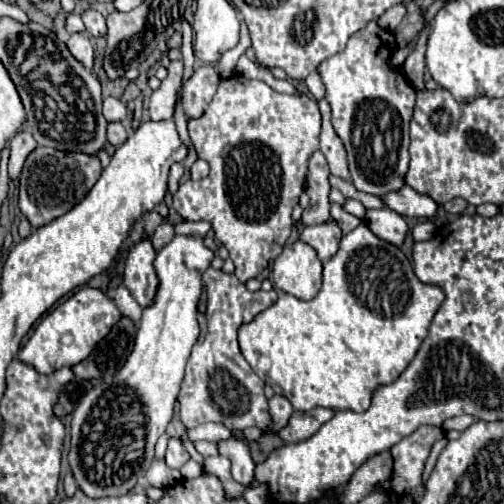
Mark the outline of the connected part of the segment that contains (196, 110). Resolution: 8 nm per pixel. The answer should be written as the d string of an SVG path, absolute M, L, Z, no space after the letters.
M202 65L198 69L194 69L192 77L186 79L178 91L178 97L182 99L182 107L184 107L184 115L186 119L198 119L208 103L212 101L216 89L220 83L220 75L216 73L214 65Z

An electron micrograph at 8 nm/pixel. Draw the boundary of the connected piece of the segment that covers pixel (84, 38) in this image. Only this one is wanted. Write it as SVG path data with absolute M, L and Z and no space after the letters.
M74 33L70 35L68 39L68 49L70 53L88 69L92 69L92 63L94 63L94 53L92 53L92 43L90 43L90 37L88 33Z

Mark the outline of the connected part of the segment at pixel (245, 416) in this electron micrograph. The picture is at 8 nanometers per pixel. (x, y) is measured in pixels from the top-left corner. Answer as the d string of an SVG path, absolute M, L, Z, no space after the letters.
M208 267L202 275L206 295L208 295L208 333L204 341L192 347L192 355L186 363L186 375L180 387L180 419L190 429L200 423L216 421L224 423L228 429L246 429L258 427L268 433L270 413L268 401L264 397L264 381L252 371L238 347L238 329L244 323L250 323L260 311L268 309L276 299L276 291L248 291L236 275L226 275Z

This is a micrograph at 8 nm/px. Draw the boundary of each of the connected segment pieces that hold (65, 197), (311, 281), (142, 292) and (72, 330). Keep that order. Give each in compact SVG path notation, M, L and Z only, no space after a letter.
M36 147L28 155L20 175L20 211L32 223L32 227L42 227L80 203L100 173L102 167L96 155L90 157L82 153L62 153L50 147Z
M302 241L286 245L274 259L272 283L280 291L286 291L302 301L316 297L322 285L322 263L316 251Z
M142 237L140 243L130 247L124 263L124 285L130 289L132 297L140 307L150 307L156 297L158 277L152 267L156 251L148 237Z
M82 287L70 299L60 303L54 311L50 311L34 329L24 349L20 349L18 359L36 367L36 371L44 375L52 375L60 367L72 367L84 361L96 343L108 335L108 331L122 319L122 313L114 305L114 301L102 293L100 289Z

